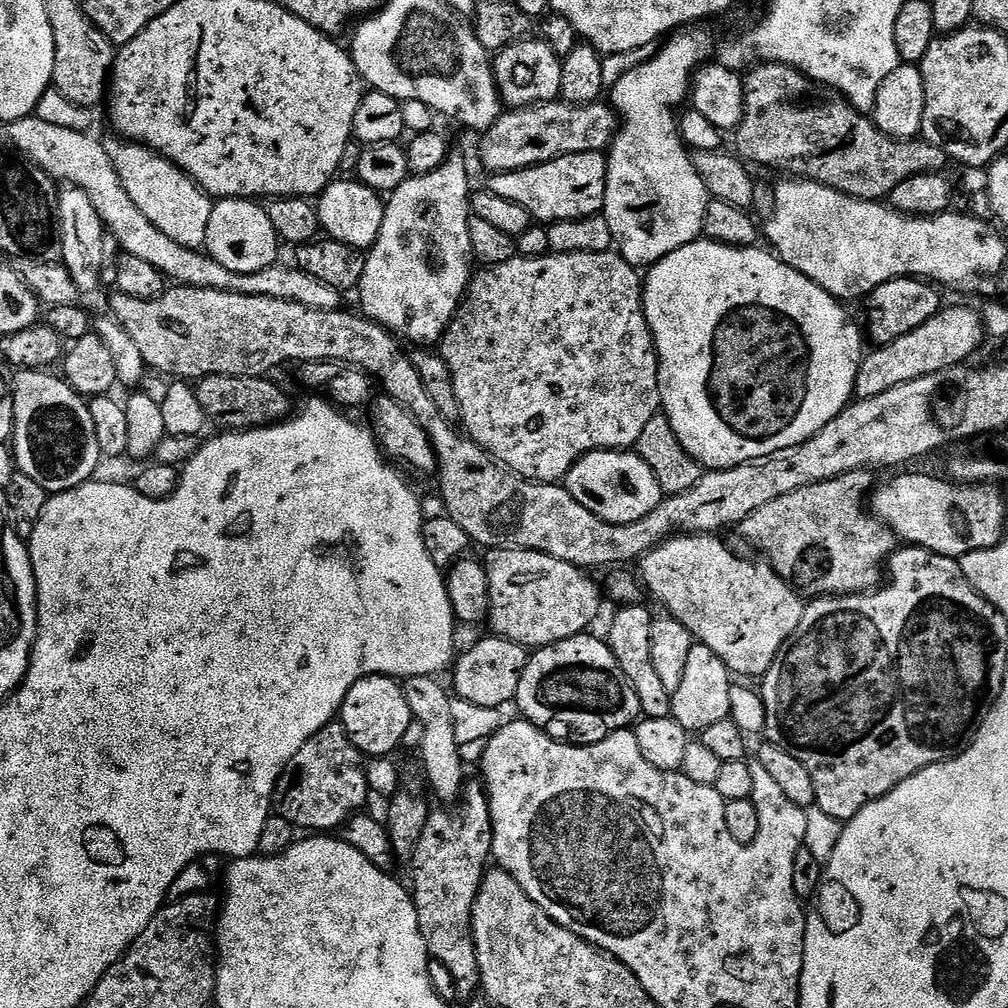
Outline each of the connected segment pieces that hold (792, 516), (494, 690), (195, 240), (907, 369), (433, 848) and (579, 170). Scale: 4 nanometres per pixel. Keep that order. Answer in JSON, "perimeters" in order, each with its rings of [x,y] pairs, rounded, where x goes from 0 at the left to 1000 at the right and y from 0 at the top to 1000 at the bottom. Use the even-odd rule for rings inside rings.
{"perimeters":[[[[861,466],[841,468],[838,472],[805,480],[796,486],[788,486],[788,490],[780,490],[756,502],[756,506],[748,506],[748,510],[744,510],[744,514],[738,516],[736,527],[767,556],[765,559],[772,564],[773,570],[799,592],[844,591],[868,584],[874,578],[873,559],[886,551],[887,532],[868,511],[860,512],[857,509],[859,493],[867,484],[865,472],[866,469]]],[[[484,629],[481,635],[474,636],[469,643],[464,643],[457,651],[455,648],[451,652],[450,662],[447,664],[451,689],[471,700],[499,703],[500,698],[507,699],[511,695],[514,677],[518,677],[518,669],[525,654],[525,644],[519,639]]],[[[107,135],[100,138],[101,145],[109,157],[116,175],[120,179],[120,183],[125,185],[127,194],[133,198],[137,208],[159,227],[168,237],[177,241],[177,243],[197,249],[203,245],[206,237],[206,228],[208,220],[208,212],[211,211],[212,200],[204,190],[188,175],[186,171],[179,167],[174,160],[168,159],[167,156],[156,151],[154,148],[147,146],[139,141],[123,141],[127,143],[120,143],[118,136]]],[[[940,306],[922,315],[917,322],[895,332],[889,338],[873,344],[866,344],[865,350],[853,359],[853,370],[849,373],[848,392],[862,397],[899,379],[907,379],[916,373],[934,369],[939,365],[955,362],[972,345],[978,334],[978,326],[973,311],[967,306]]],[[[479,781],[466,782],[463,783],[459,793],[448,802],[453,801],[449,806],[426,805],[423,819],[419,819],[419,827],[415,827],[415,835],[407,850],[409,856],[407,884],[409,893],[413,896],[415,919],[421,929],[421,938],[425,940],[426,949],[432,955],[434,952],[446,964],[452,974],[452,982],[458,990],[466,989],[476,980],[472,932],[468,929],[468,901],[472,897],[472,888],[476,885],[476,878],[480,876],[480,866],[488,849],[484,788]]],[[[570,151],[541,163],[531,163],[513,171],[493,171],[483,177],[483,189],[520,205],[533,219],[573,218],[590,214],[598,207],[603,184],[603,161],[599,151]]]]}

